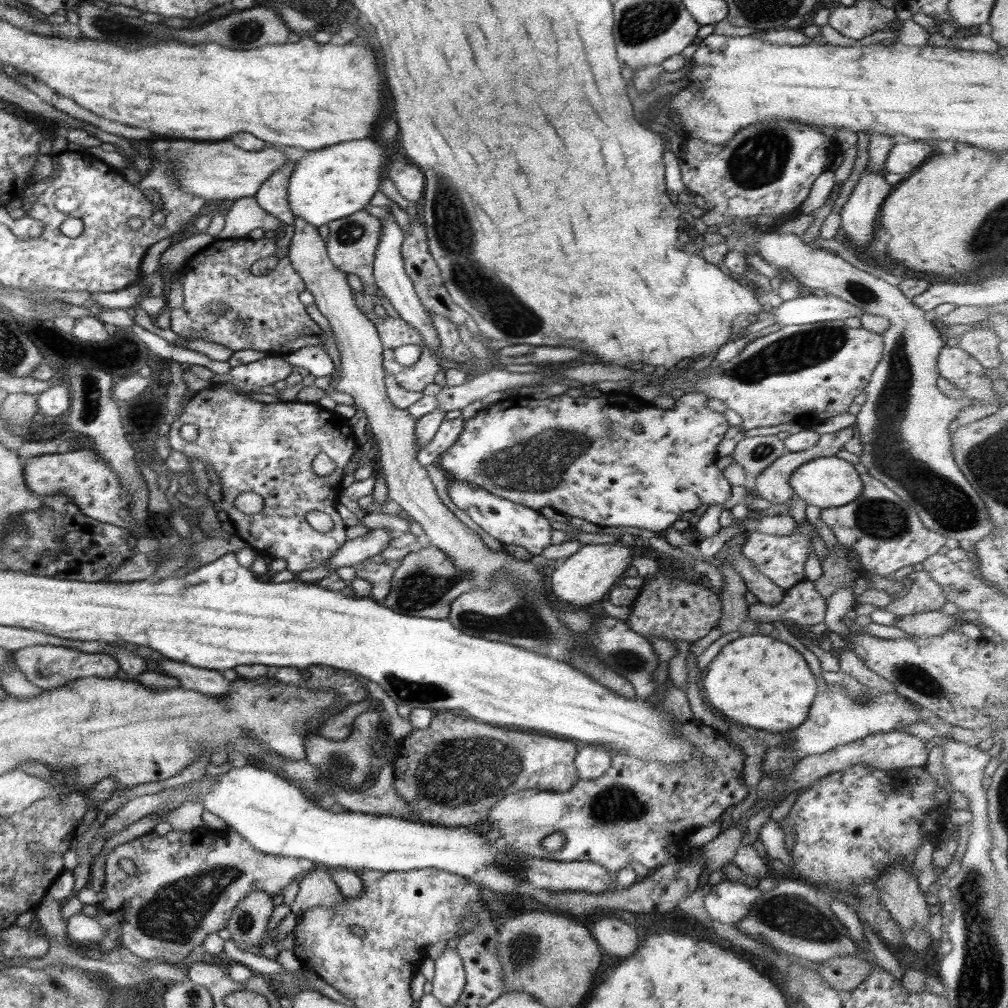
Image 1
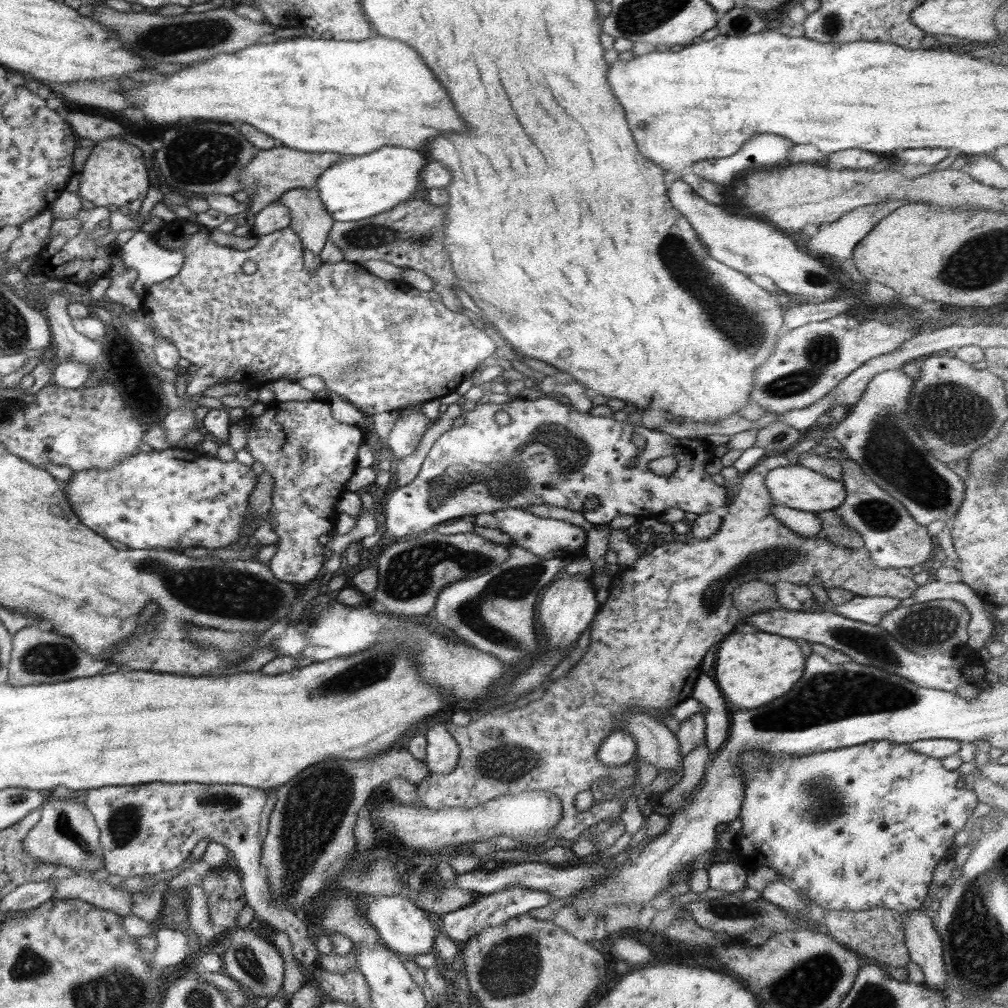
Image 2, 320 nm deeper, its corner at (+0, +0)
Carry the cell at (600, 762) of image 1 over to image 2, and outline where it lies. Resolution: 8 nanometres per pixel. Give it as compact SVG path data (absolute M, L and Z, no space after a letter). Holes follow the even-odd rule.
M615 730L598 748L596 756L604 766L622 766L622 764L633 763L636 755L636 744L630 734L624 730Z

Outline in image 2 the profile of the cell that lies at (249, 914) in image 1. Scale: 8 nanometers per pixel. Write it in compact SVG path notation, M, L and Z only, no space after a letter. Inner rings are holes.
M237 927L236 933L228 937L226 950L222 954L222 972L231 976L240 984L245 984L255 996L267 997L271 1000L281 994L285 964L282 955L271 939L248 927Z

